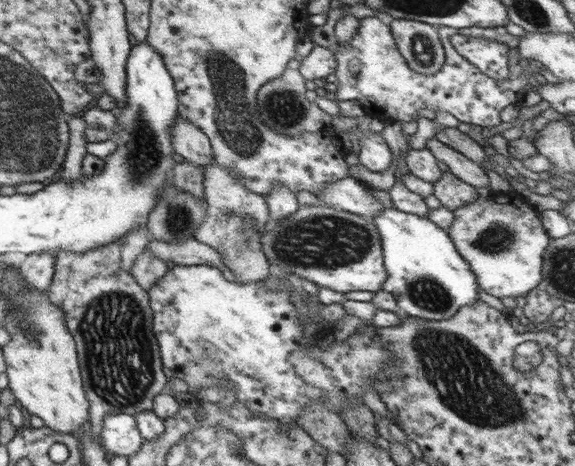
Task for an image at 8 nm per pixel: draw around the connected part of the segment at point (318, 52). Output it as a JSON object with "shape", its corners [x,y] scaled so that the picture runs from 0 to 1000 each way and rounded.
{"shape":[[[548,97],[544,103],[525,109],[522,120],[522,157],[530,170],[572,170],[583,161],[588,131],[576,103]]]}

